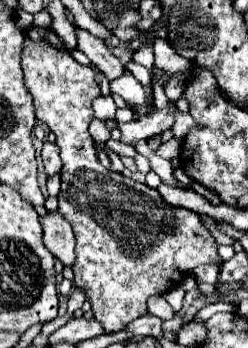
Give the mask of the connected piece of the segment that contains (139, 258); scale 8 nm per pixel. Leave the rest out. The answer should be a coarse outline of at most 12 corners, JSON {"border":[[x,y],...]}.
{"border":[[24,30],[24,84],[62,156],[74,284],[124,330],[200,264],[196,212],[100,164],[94,70]]}

